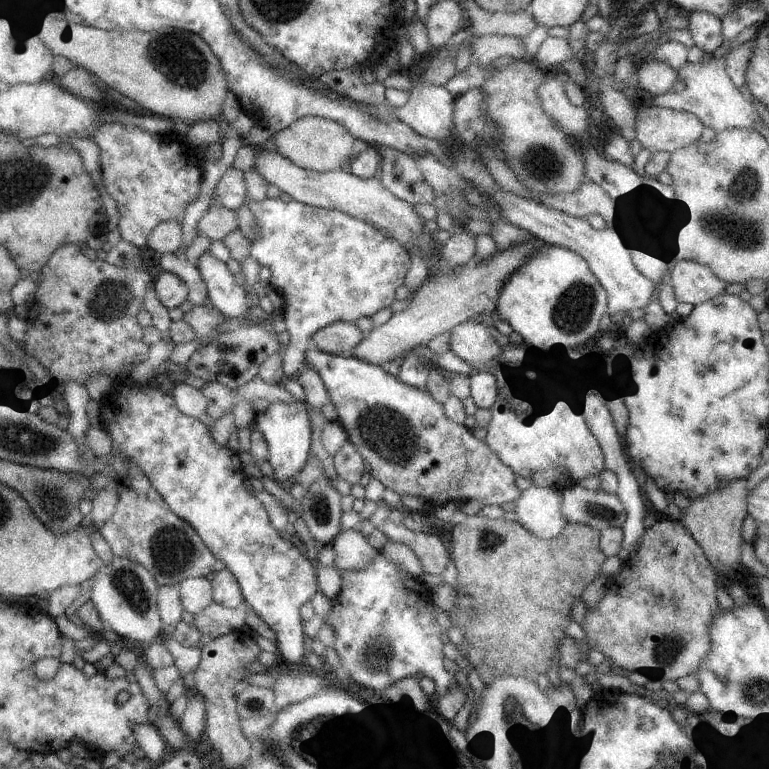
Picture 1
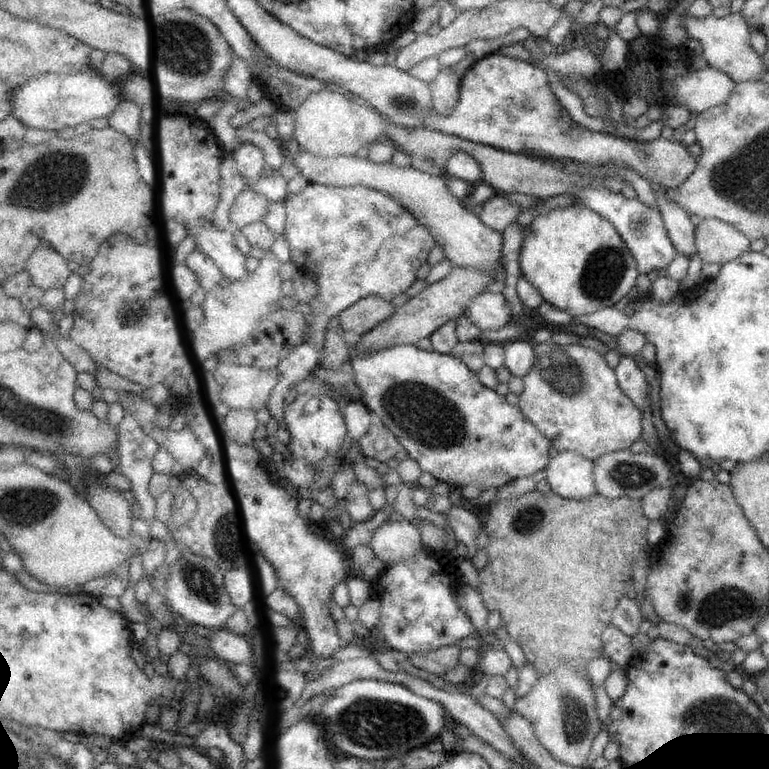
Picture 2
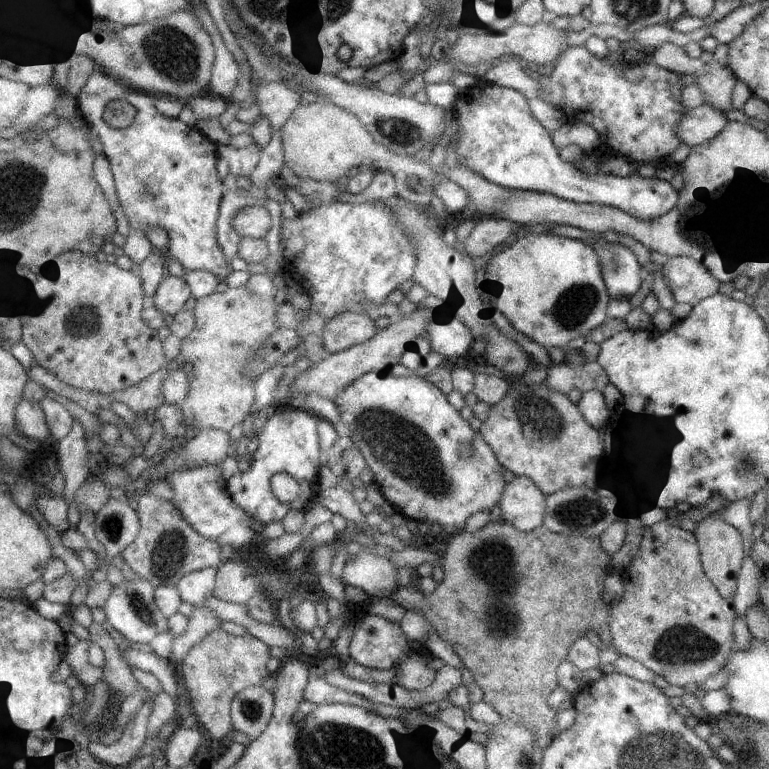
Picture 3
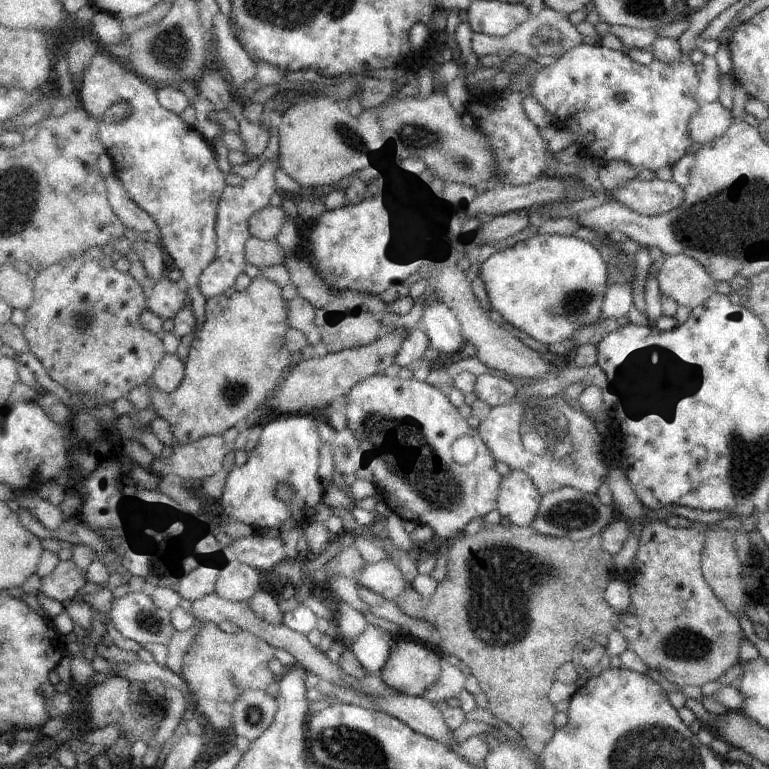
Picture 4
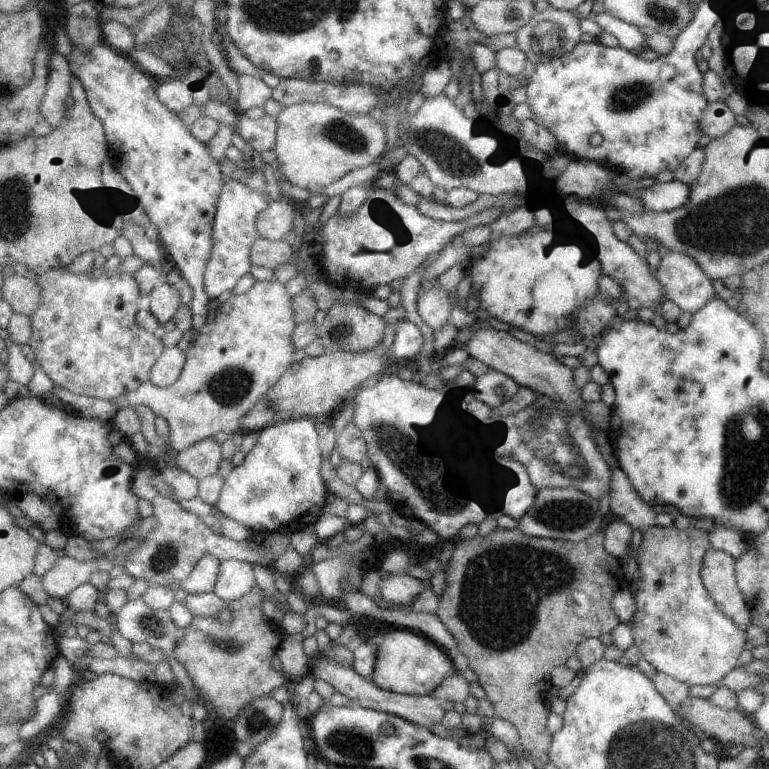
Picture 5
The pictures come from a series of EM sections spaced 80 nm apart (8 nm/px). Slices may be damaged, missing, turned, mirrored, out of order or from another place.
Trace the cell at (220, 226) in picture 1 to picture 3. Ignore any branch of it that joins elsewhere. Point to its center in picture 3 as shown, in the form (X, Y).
(254, 223)

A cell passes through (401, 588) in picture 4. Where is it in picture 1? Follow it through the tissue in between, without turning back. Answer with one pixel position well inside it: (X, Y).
(353, 552)

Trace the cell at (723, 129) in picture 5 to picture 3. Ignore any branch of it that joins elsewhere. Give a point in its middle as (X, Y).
(703, 123)

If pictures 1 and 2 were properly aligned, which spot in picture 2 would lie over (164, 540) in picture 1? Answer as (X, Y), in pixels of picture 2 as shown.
(226, 524)

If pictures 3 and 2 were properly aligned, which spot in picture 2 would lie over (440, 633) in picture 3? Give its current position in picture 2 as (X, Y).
(483, 606)

